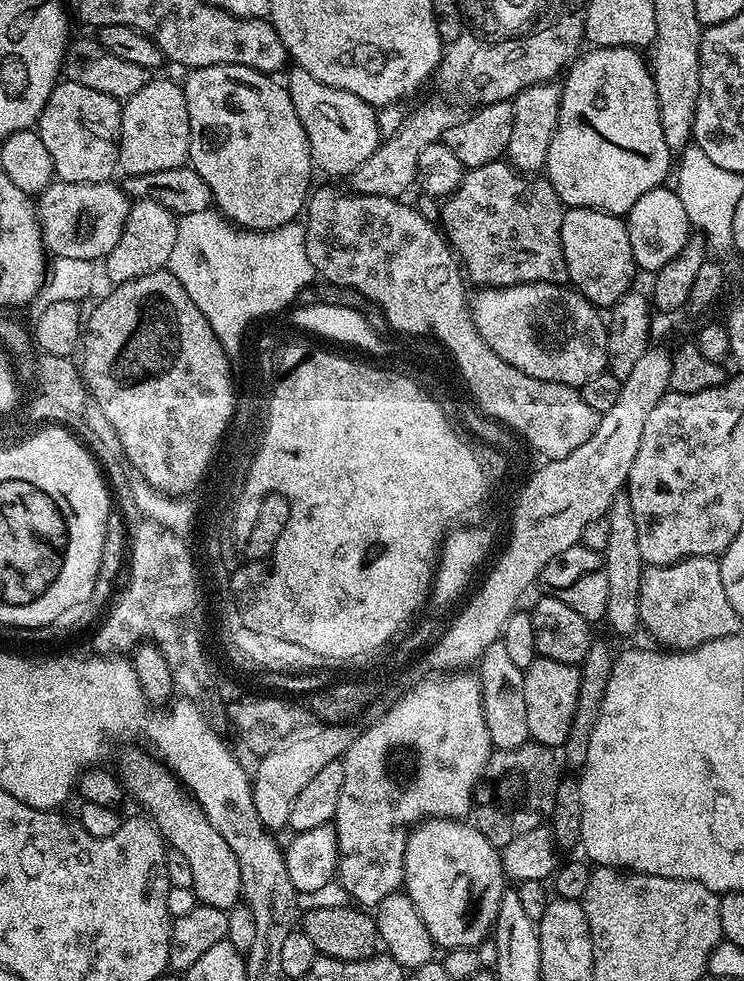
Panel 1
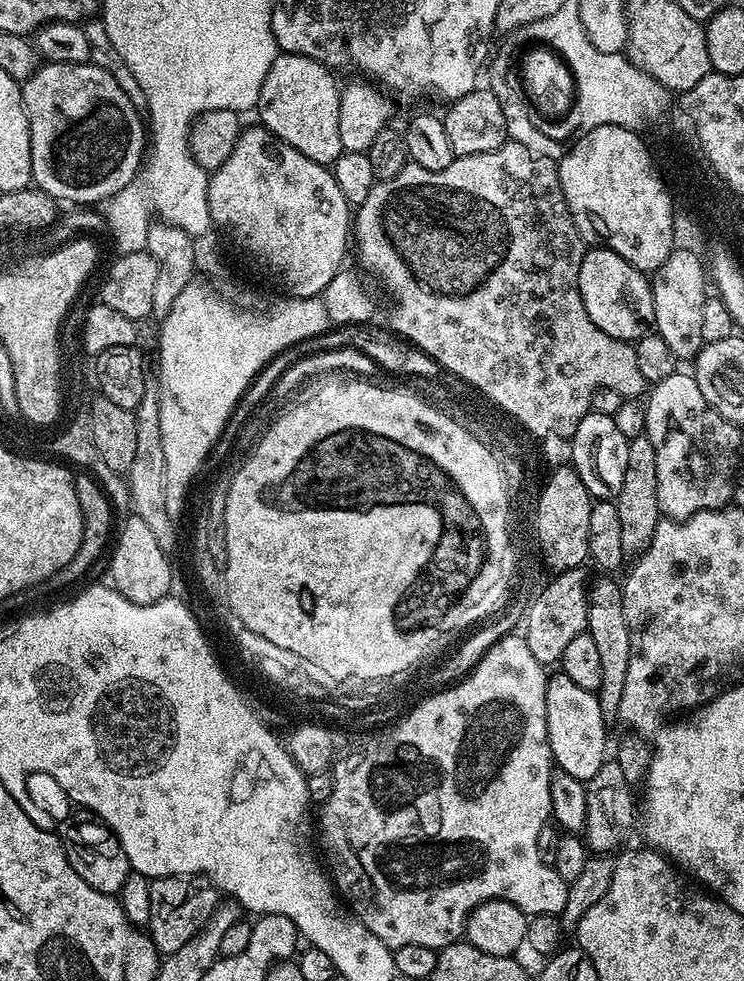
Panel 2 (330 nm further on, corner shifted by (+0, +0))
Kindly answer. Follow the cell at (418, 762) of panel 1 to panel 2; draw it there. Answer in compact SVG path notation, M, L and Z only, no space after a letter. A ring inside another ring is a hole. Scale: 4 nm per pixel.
M523 635L504 636L490 646L488 652L463 679L408 708L399 719L383 729L385 732L377 740L369 739L359 751L359 756L352 756L335 765L331 773L332 793L319 809L320 816L318 812L318 848L343 903L356 919L362 921L375 936L382 938L387 948L395 950L409 944L439 950L450 946L465 935L468 915L487 900L510 902L529 917L559 916L566 906L569 884L556 873L553 865L542 862L542 854L538 854L538 830L545 828L552 815L550 782L554 761L546 730L548 678L545 665L540 664L534 654L530 654L530 646L524 641Z

